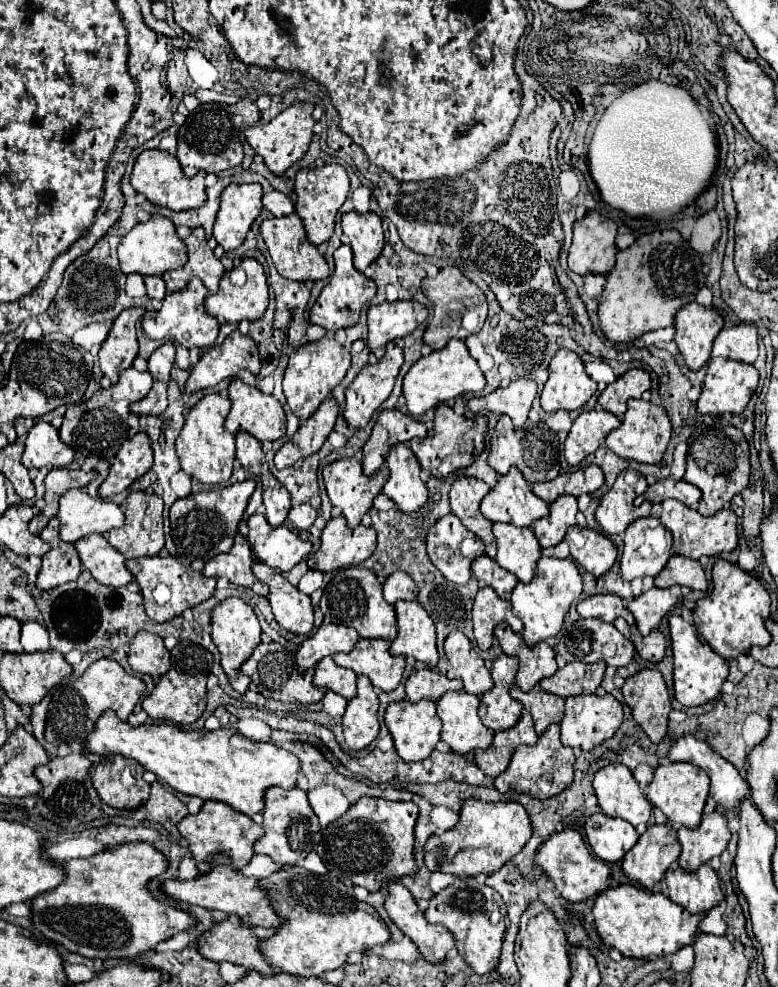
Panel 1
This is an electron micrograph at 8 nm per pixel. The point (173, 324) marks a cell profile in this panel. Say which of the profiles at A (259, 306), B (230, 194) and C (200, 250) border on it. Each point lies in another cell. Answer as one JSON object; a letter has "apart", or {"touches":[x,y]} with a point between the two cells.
{"A":{"touches":[206,309]},"B":"apart","C":{"touches":[189,280]}}

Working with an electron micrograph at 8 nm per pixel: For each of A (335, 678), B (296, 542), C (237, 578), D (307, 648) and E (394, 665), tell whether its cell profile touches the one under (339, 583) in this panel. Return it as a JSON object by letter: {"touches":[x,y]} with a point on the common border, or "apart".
{"A":"apart","B":"apart","C":"apart","D":{"touches":[347,626]},"E":{"touches":[376,638]}}

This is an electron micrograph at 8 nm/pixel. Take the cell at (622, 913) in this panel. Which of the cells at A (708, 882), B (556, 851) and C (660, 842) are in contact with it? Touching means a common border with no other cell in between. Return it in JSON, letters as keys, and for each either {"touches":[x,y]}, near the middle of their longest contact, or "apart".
{"A":{"touches":[684,908]},"B":{"touches":[601,893]},"C":{"touches":[640,885]}}

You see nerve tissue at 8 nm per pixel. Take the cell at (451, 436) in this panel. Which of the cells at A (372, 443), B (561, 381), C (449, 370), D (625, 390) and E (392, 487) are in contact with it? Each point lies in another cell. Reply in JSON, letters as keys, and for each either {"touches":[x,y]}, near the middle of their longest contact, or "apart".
{"A":{"touches":[421,437]},"B":"apart","C":{"touches":[442,403]},"D":"apart","E":{"touches":[414,455]}}

